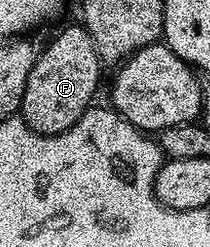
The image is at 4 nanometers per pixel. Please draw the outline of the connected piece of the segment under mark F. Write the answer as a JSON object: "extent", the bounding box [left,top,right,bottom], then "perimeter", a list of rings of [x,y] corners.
{"extent":[19,25,103,134],"perimeter":[[[84,25],[65,26],[38,53],[35,64],[31,68],[31,76],[27,76],[27,88],[23,88],[23,100],[19,117],[35,132],[40,134],[62,134],[67,132],[94,105],[93,97],[97,94],[97,85],[101,82],[103,63],[97,55],[95,40],[85,31]]]}

